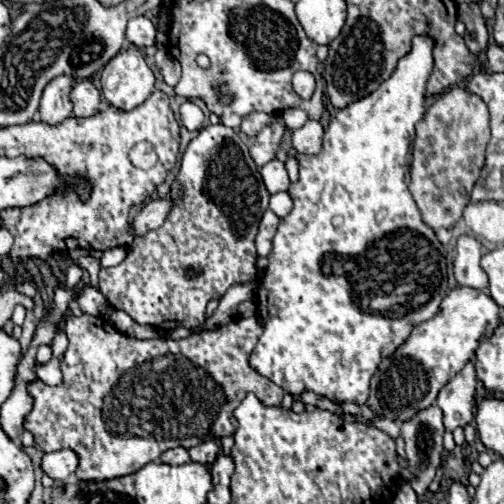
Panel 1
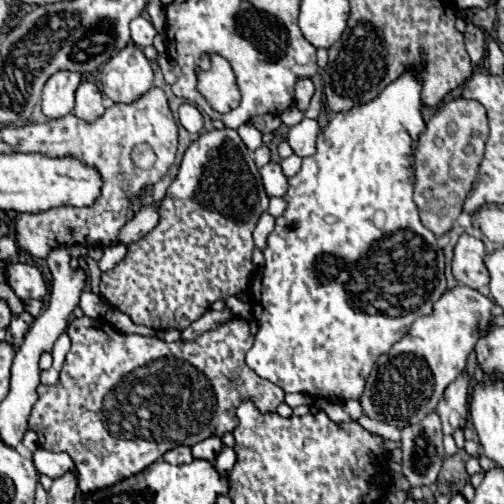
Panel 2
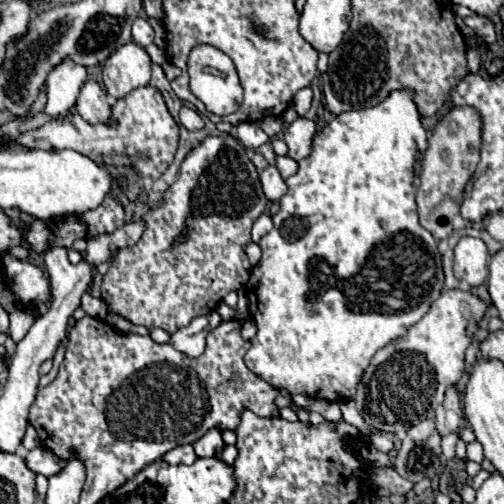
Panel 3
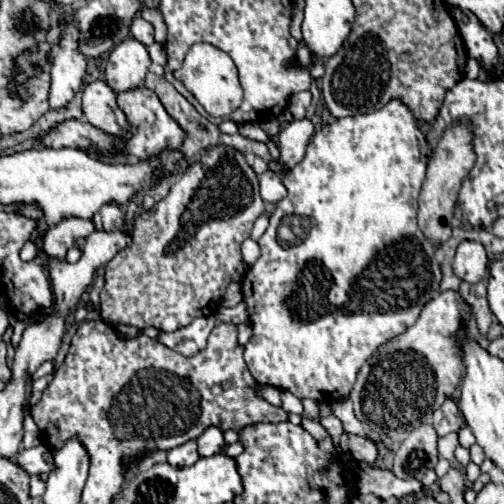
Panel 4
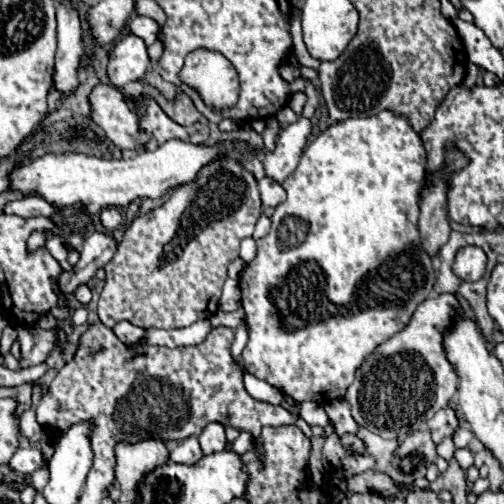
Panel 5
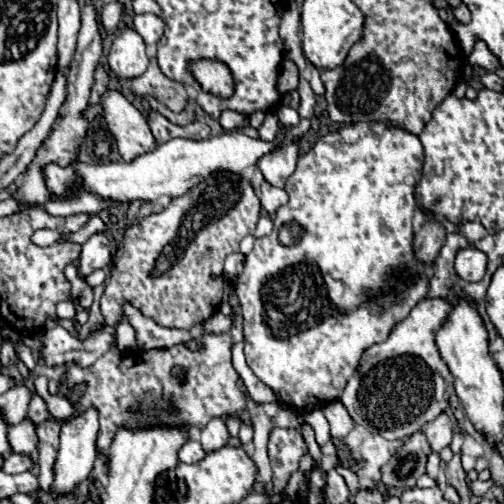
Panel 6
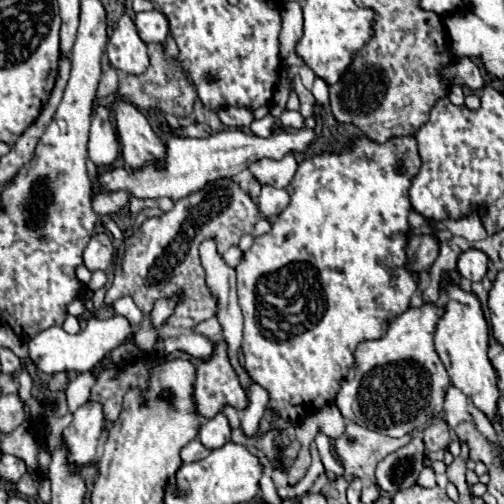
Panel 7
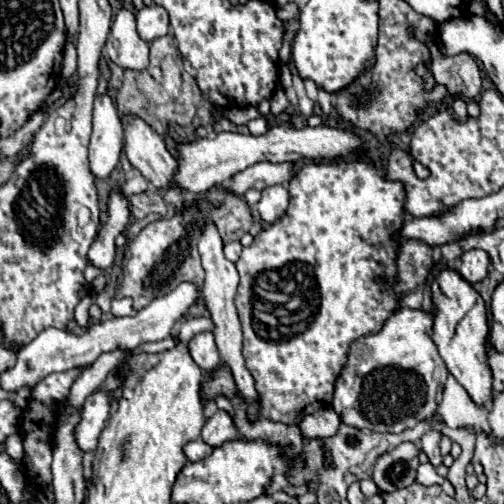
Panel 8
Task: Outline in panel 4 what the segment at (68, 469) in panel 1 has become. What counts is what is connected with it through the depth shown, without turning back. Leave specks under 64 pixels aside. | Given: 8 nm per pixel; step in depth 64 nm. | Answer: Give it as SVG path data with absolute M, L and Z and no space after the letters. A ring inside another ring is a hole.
M36 446L24 450L16 462L28 472L28 474L50 474L54 470L54 458L52 450L46 446ZM50 454L50 456L48 456Z

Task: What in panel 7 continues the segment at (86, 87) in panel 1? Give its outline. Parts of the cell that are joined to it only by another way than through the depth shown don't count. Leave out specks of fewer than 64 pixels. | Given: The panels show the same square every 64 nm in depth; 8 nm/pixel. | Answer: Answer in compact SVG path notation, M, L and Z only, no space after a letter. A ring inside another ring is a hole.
M116 98L112 104L114 124L120 140L120 152L128 166L144 164L144 160L160 160L164 156L164 144L148 124L146 116L130 102Z

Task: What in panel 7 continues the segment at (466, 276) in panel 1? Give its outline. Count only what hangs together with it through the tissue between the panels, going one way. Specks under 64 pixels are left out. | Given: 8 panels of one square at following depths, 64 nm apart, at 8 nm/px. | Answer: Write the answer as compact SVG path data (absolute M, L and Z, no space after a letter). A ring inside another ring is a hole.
M470 248L458 256L458 272L470 282L480 282L486 274L488 256L476 248Z

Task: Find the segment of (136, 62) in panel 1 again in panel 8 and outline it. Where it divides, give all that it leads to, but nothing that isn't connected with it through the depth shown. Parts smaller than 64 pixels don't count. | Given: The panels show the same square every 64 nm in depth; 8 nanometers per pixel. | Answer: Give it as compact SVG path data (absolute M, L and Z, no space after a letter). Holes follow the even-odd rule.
M120 10L104 46L108 58L126 70L144 70L148 66L148 44L136 32L136 18L130 10Z

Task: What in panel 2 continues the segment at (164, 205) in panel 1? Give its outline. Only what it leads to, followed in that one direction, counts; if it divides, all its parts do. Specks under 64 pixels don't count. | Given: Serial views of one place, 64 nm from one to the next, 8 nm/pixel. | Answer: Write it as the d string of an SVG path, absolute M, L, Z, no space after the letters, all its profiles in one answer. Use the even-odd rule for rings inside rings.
M150 204L144 206L133 219L127 222L120 232L120 242L122 244L132 244L136 240L140 240L142 236L146 236L156 224L158 224L158 206Z

